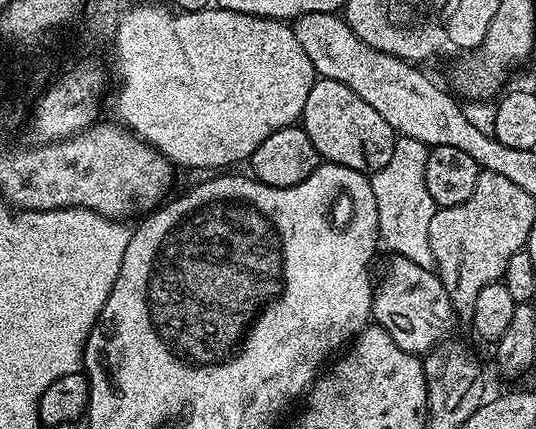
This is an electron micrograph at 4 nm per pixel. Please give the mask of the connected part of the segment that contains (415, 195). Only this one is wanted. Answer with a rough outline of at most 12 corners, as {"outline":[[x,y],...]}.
{"outline":[[397,136],[371,174],[378,237],[435,266],[426,191],[429,146]]}

